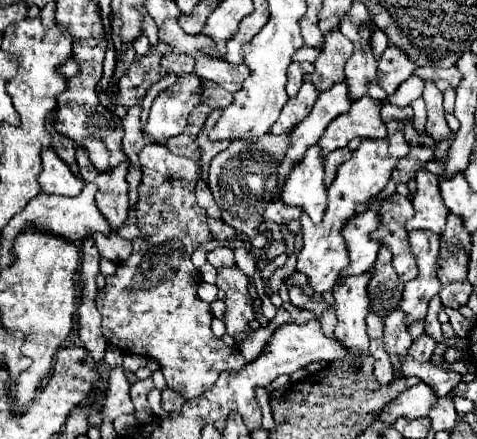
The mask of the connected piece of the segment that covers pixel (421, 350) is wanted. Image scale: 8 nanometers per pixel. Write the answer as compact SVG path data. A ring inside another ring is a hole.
M423 334L423 336L419 336L419 340L415 340L415 342L411 344L409 354L411 354L417 362L429 362L431 356L433 356L433 352L435 352L435 346L437 346L437 344L433 342L433 338L427 336L427 334Z

